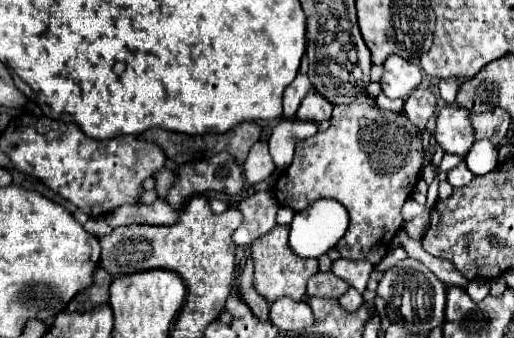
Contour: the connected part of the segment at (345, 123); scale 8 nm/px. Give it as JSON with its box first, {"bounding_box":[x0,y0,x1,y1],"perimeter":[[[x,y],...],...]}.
{"bounding_box":[274,93,422,263],"perimeter":[[[360,93],[350,105],[334,105],[334,113],[330,119],[330,127],[326,131],[318,131],[314,137],[298,141],[294,147],[294,161],[286,169],[286,179],[276,181],[274,197],[284,207],[294,207],[296,211],[308,207],[316,199],[336,199],[350,213],[350,227],[342,241],[338,243],[338,251],[342,255],[342,245],[350,247],[350,259],[368,259],[370,263],[380,263],[388,253],[392,237],[400,231],[402,205],[410,195],[410,187],[418,181],[422,167],[422,139],[418,129],[410,125],[410,119],[400,111],[384,111],[376,105],[374,97]]]}

